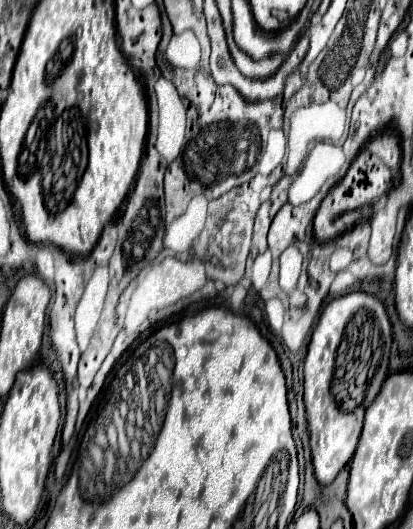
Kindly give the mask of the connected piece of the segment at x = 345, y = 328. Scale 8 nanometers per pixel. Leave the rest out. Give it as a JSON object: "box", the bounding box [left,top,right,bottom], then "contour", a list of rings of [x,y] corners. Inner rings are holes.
{"box":[305,292,391,486],"contour":[[[351,292],[347,296],[331,300],[313,330],[305,356],[305,406],[315,476],[323,486],[335,480],[339,470],[347,466],[357,448],[365,410],[375,400],[381,384],[387,378],[391,342],[391,322],[383,304],[365,292]],[[357,350],[359,354],[355,354]],[[363,350],[365,366],[361,362]],[[359,382],[363,384],[363,400],[357,400],[355,396]]]}

